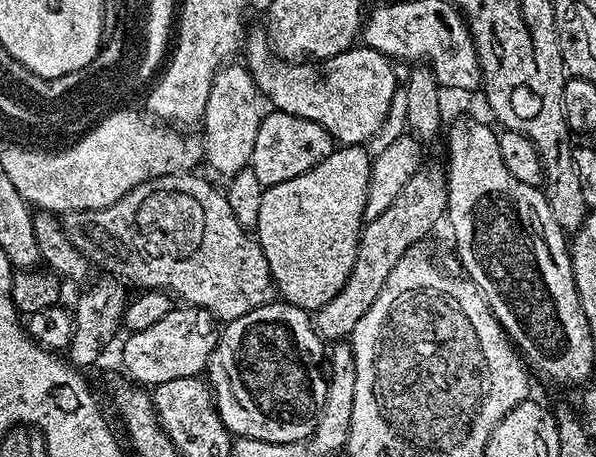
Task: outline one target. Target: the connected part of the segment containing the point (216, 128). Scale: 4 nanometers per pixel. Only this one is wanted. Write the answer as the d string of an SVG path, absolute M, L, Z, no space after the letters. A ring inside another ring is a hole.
M240 62L232 63L222 67L211 81L211 93L207 93L203 120L204 162L209 162L224 177L238 175L244 167L249 166L251 153L255 149L255 133L259 133L263 118L263 111L257 108L259 92L249 68Z

